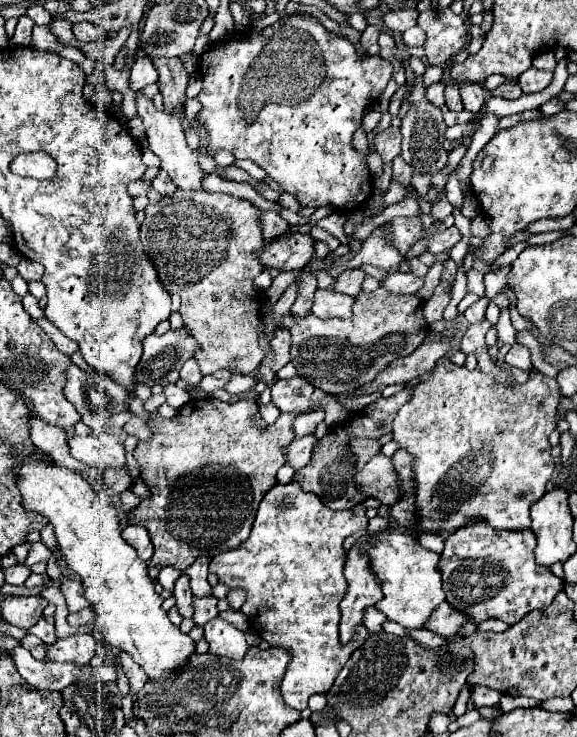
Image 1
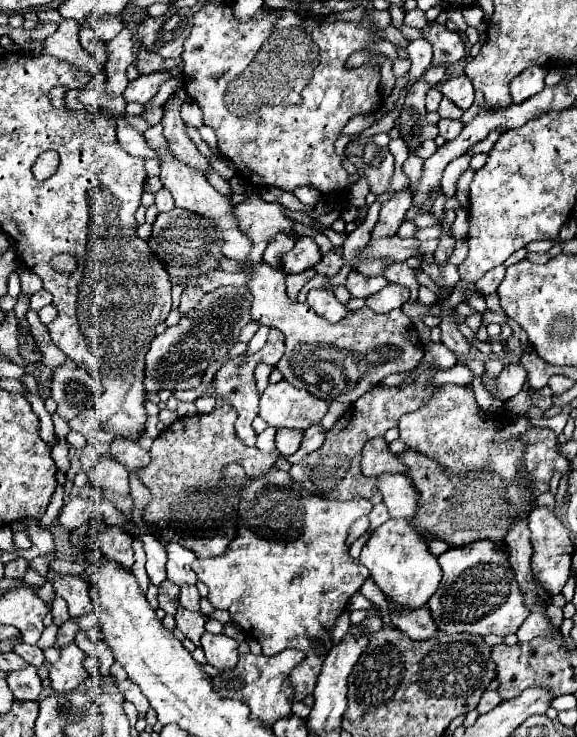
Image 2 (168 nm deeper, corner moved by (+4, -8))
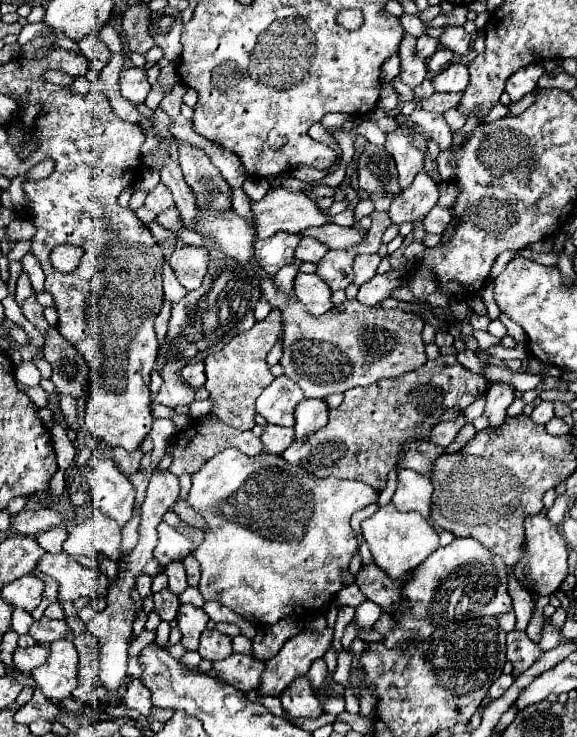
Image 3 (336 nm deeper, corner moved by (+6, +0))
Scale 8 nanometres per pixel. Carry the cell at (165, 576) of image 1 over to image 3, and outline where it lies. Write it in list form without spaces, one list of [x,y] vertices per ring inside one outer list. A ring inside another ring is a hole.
[[[162,590],[152,596],[154,598],[154,612],[160,616],[160,620],[172,622],[178,614],[178,598],[170,590]]]

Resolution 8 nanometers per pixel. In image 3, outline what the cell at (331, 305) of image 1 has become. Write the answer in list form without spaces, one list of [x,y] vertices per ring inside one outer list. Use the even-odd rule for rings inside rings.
[[[298,272],[298,278],[294,282],[294,296],[306,306],[312,316],[320,316],[326,310],[334,308],[334,304],[330,302],[330,294],[332,290],[320,276]]]

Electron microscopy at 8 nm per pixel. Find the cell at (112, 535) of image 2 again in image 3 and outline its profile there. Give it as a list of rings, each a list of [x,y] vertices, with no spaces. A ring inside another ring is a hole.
[[[94,510],[82,524],[76,524],[70,530],[68,540],[64,542],[64,552],[70,556],[86,556],[92,560],[98,554],[104,554],[110,560],[118,560],[120,542],[122,534],[116,520]]]

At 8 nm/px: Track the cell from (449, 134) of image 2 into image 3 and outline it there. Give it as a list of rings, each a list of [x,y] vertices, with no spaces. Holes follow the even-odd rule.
[[[414,110],[408,120],[422,130],[422,134],[426,134],[428,138],[436,140],[438,146],[440,146],[440,152],[442,150],[448,150],[450,144],[452,144],[452,132],[444,120],[442,114],[436,114],[436,112],[426,112],[426,110]]]

